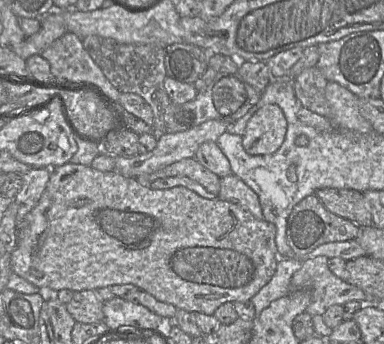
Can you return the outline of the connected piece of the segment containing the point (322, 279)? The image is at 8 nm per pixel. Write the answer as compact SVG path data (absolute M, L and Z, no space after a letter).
M317 256L302 262L302 266L297 270L290 280L290 293L295 291L310 291L311 300L305 312L311 316L323 315L332 305L344 305L349 301L360 301L365 303L365 294L358 287L335 276L328 267L328 258Z

